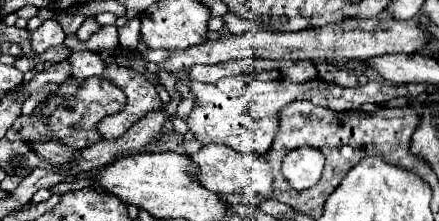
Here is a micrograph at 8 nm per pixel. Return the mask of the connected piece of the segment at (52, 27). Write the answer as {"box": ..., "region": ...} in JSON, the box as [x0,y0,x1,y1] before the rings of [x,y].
{"box":[30,20,64,54],"region":[[[46,20],[38,30],[32,32],[30,36],[30,48],[34,54],[42,54],[52,46],[60,46],[64,42],[64,30],[58,22]]]}

